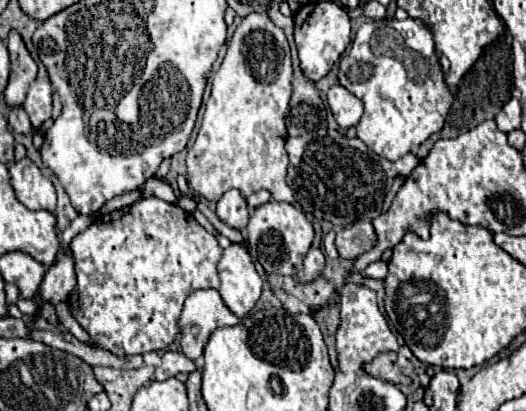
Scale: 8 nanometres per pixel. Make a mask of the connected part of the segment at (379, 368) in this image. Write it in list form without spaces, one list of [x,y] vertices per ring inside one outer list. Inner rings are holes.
[[[379,353],[371,363],[365,363],[363,369],[379,379],[385,379],[395,385],[411,385],[411,379],[403,375],[403,371],[397,367],[397,355],[395,353]]]

